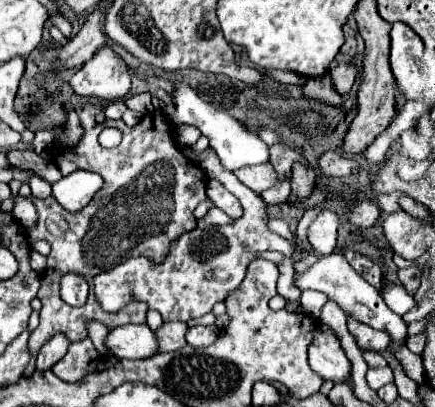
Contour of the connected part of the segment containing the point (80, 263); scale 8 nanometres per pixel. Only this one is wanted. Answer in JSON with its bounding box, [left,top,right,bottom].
[23,105,207,377]

